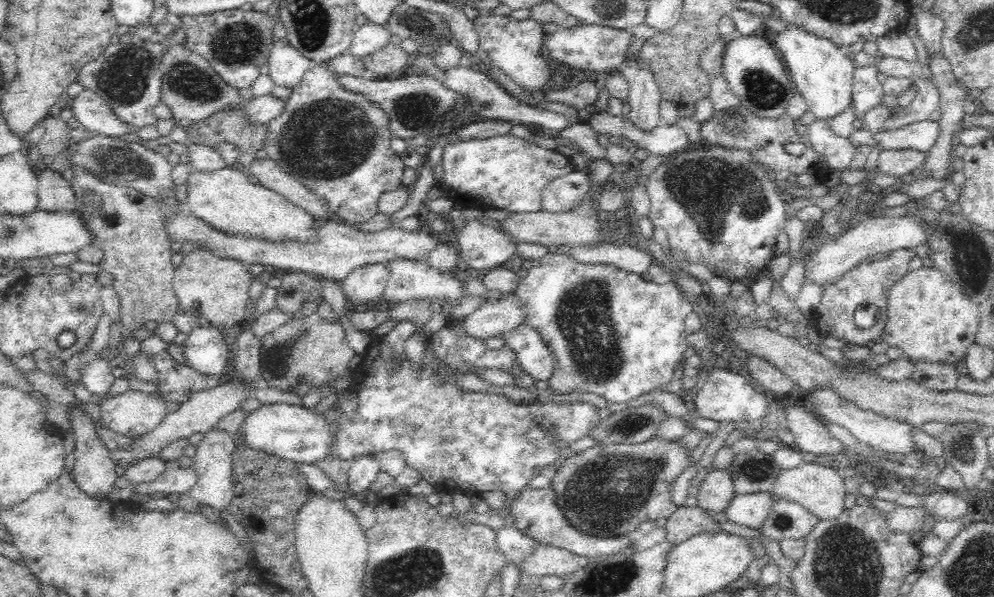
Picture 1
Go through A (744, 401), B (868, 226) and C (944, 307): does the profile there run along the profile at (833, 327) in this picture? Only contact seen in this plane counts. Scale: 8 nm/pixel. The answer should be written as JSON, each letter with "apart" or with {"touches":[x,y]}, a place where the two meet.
{"A":"apart","B":{"touches":[895,250]},"C":{"touches":[887,301]}}

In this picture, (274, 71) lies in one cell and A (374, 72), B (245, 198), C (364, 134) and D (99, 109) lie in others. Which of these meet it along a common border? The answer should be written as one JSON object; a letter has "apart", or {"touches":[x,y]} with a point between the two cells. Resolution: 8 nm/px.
{"A":"apart","B":"apart","C":{"touches":[303,75]},"D":"apart"}

